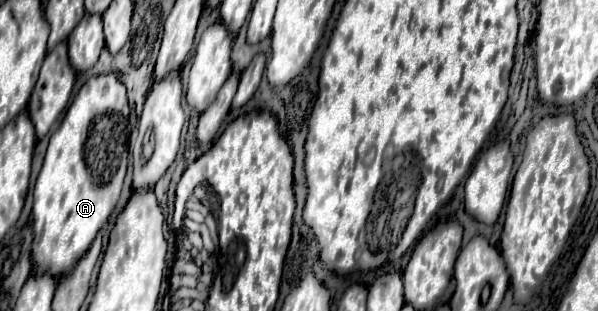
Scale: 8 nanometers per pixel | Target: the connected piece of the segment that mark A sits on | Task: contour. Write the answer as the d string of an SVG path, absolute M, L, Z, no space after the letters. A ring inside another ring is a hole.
M115 74L89 78L67 108L65 118L49 140L39 174L41 180L37 176L33 192L31 255L37 274L67 274L107 222L127 170L127 120L125 86ZM123 152L123 166L117 168L117 158L123 158Z

